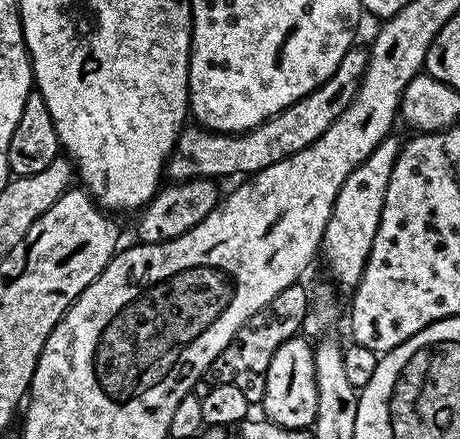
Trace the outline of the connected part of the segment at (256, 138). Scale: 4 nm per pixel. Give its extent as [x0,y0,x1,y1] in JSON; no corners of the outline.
[166,44,368,182]

